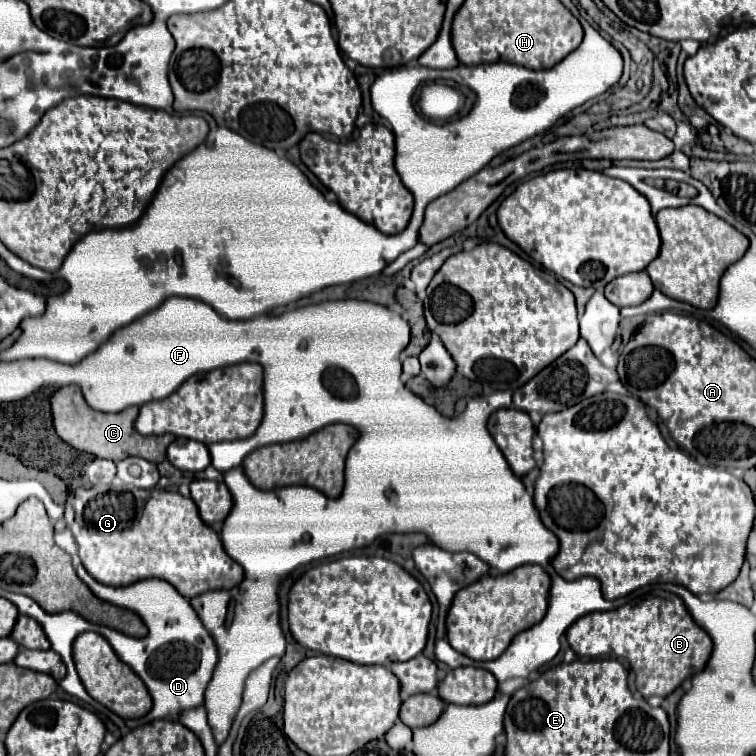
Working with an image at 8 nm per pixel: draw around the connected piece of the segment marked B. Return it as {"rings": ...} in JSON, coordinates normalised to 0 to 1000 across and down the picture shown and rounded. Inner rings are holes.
{"rings":[[[876,784],[841,803],[828,800],[812,808],[778,811],[749,832],[749,845],[767,872],[810,866],[810,861],[825,858],[823,866],[831,872],[841,893],[841,909],[852,925],[860,925],[862,919],[886,919],[907,896],[929,888],[942,861],[937,837],[918,824],[907,800],[892,784]]]}

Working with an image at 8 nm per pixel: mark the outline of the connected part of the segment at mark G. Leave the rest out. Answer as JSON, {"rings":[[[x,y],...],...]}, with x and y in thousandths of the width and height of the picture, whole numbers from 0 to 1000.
{"rings":[[[151,634],[146,642],[101,647],[87,663],[85,689],[101,713],[111,753],[140,774],[172,774],[196,763],[209,763],[228,771],[238,787],[259,790],[280,779],[307,779],[323,766],[323,753],[299,734],[286,702],[267,692],[257,663],[238,652],[180,647],[177,642],[164,642]]]}

